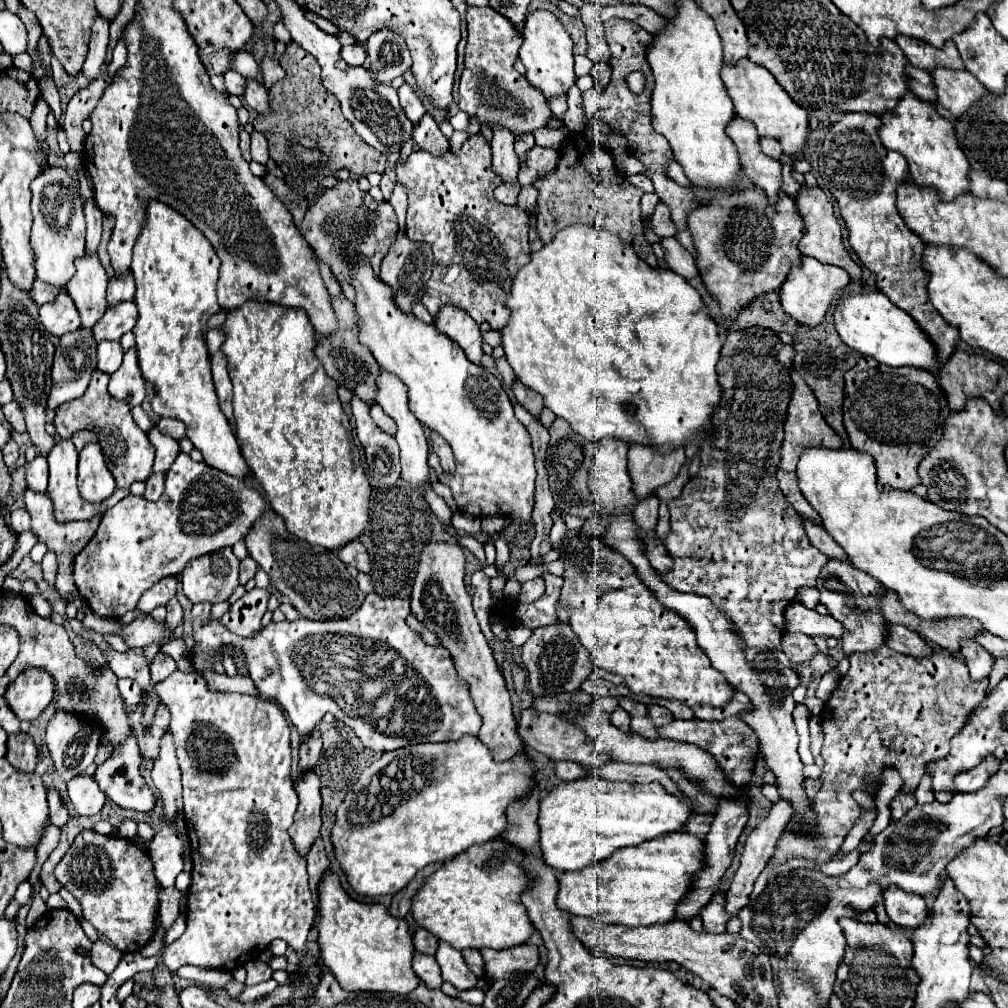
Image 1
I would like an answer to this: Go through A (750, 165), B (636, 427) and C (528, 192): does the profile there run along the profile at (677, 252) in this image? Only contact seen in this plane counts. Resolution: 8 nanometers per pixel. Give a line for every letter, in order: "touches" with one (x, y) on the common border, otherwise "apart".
A: apart
B: touches (678, 274)
C: apart

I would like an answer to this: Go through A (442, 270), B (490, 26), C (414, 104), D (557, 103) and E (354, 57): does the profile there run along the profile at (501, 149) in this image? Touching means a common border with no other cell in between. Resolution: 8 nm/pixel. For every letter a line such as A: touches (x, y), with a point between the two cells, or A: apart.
A: touches (491, 163)
B: touches (506, 128)
C: apart
D: apart
E: apart

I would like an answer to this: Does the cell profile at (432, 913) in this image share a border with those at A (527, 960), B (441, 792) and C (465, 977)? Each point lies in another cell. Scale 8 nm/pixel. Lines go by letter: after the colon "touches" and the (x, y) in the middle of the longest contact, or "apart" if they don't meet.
A: touches (503, 948)
B: touches (468, 849)
C: touches (451, 945)

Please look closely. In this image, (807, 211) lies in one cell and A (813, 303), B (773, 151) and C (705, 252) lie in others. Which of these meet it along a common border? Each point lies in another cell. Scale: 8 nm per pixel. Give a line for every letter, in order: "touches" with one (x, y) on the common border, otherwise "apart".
A: touches (829, 264)
B: apart
C: touches (801, 223)

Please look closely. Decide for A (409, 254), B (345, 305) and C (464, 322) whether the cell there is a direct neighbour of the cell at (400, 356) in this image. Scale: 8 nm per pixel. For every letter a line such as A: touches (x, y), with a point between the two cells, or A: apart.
A: touches (393, 295)
B: touches (360, 341)
C: touches (456, 343)

